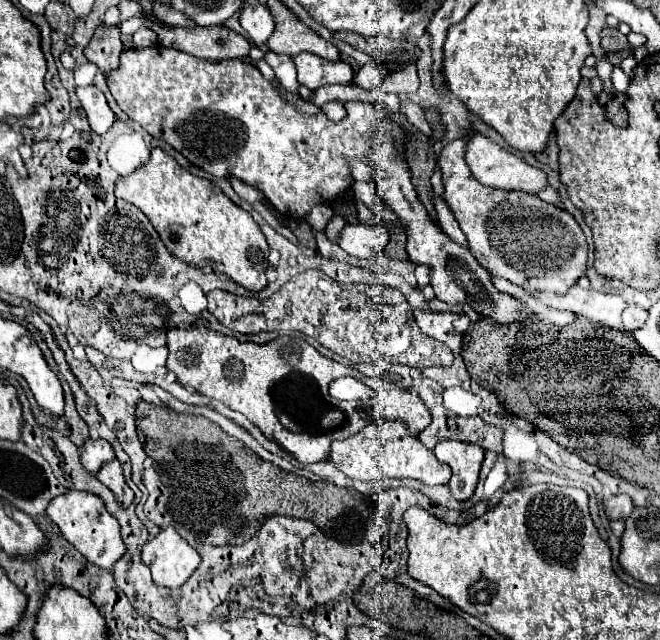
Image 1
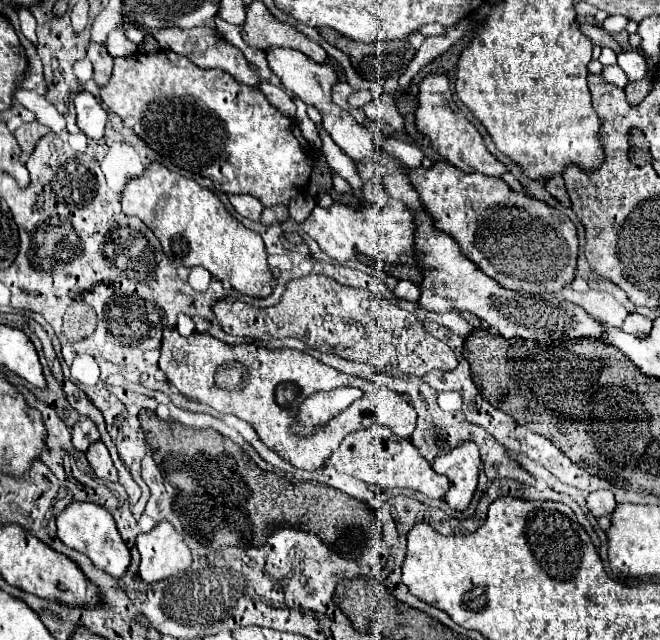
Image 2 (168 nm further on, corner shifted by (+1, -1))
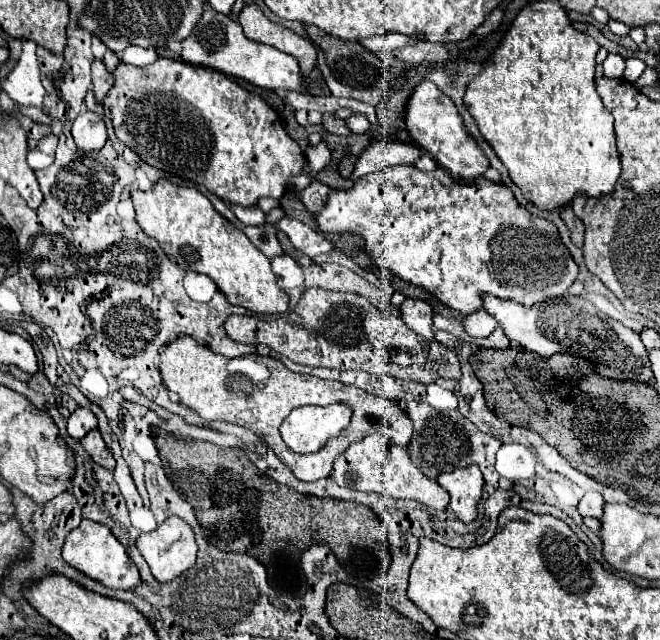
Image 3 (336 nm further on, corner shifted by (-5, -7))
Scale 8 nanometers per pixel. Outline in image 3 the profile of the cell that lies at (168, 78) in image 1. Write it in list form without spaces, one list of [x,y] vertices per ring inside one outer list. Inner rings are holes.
[[[158,58],[150,66],[120,62],[112,76],[114,86],[104,98],[104,114],[112,120],[118,140],[134,150],[146,164],[182,180],[202,182],[208,192],[224,202],[256,206],[262,196],[280,198],[286,192],[288,178],[304,168],[302,150],[280,126],[278,114],[258,94],[248,92],[236,80],[214,68]]]

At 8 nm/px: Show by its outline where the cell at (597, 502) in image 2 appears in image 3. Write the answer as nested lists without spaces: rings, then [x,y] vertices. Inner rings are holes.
[[[588,492],[580,504],[578,504],[578,512],[582,516],[594,516],[594,518],[600,518],[602,516],[602,506],[604,506],[604,500],[598,492]]]

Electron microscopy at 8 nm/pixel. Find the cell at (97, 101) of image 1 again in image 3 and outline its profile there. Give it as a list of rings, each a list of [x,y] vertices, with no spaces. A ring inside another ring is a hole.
[[[82,112],[74,124],[72,124],[72,138],[76,142],[76,146],[84,152],[92,152],[92,150],[102,150],[102,146],[106,144],[108,136],[106,136],[106,126],[102,122],[102,118],[94,112]]]

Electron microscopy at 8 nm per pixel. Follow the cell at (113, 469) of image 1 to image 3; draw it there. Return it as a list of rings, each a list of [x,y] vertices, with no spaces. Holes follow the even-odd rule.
[[[98,428],[90,430],[90,432],[80,440],[80,444],[82,444],[84,450],[92,456],[94,462],[98,462],[100,466],[104,466],[104,468],[108,468],[108,470],[114,470],[116,460],[114,460],[114,456],[112,456],[110,448],[106,446],[106,442],[102,440]]]

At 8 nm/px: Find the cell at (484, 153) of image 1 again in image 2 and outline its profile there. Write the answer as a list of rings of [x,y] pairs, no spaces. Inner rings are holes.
[[[444,72],[428,74],[420,82],[420,94],[418,94],[418,108],[416,108],[416,126],[422,134],[426,134],[432,142],[432,148],[438,150],[440,156],[462,168],[462,172],[480,172],[490,178],[500,178],[508,172],[508,166],[498,162],[488,150],[480,136],[480,132],[466,120],[466,116],[458,110],[458,106],[452,100],[450,92],[450,80]]]

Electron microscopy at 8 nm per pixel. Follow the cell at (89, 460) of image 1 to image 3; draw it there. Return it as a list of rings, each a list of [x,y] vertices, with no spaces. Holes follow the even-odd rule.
[[[78,406],[74,410],[74,414],[70,414],[70,418],[68,418],[68,434],[76,440],[86,436],[86,432],[90,432],[96,426],[98,426],[96,416],[88,408],[82,408],[82,406]]]

